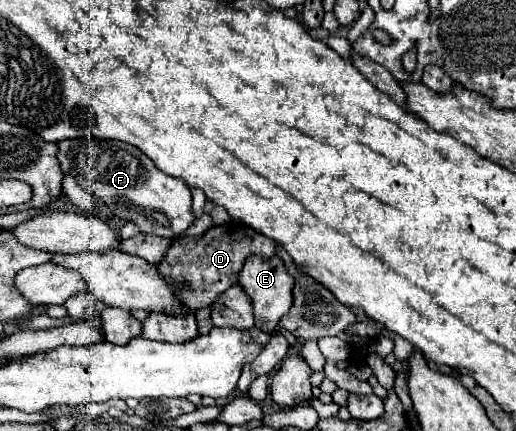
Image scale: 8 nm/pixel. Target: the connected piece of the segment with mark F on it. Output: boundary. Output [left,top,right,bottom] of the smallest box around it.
[57,139,197,239]

